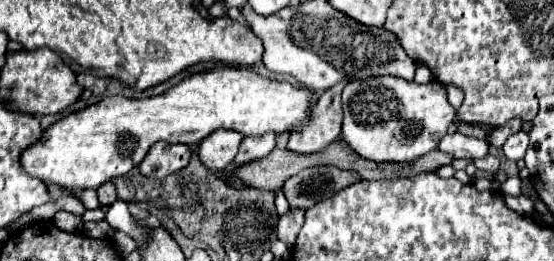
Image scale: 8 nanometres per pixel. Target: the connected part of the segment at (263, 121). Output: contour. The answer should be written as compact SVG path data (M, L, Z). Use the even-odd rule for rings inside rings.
M218 65L210 71L194 73L186 79L182 79L178 85L170 87L162 95L154 97L142 97L142 99L128 99L122 95L104 97L100 103L90 105L82 111L70 113L52 127L48 127L38 143L34 143L30 149L22 153L22 167L42 179L44 183L54 183L64 189L72 191L84 191L84 189L98 189L98 185L126 175L132 167L140 165L146 157L148 149L156 141L166 143L186 143L190 147L196 147L208 133L216 129L234 129L242 135L262 135L262 133L290 133L292 129L298 129L306 123L310 117L310 109L314 105L314 93L304 87L292 87L286 81L272 81L266 79L246 67L230 67L230 65Z

